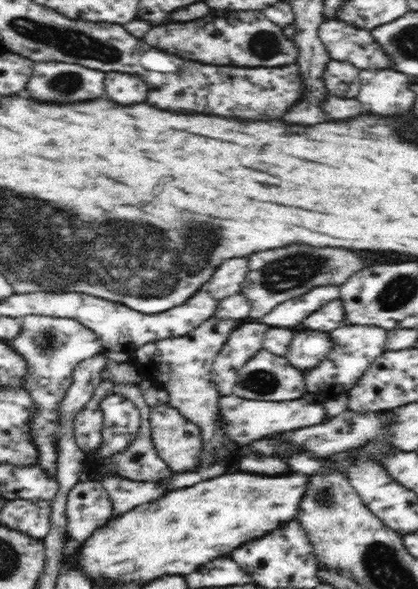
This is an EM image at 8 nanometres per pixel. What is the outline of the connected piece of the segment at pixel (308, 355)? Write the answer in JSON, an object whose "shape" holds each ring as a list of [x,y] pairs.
{"shape":[[[303,331],[297,333],[291,341],[289,351],[285,357],[291,361],[293,367],[301,371],[309,371],[317,367],[317,361],[323,361],[331,351],[331,337],[321,331]]]}

